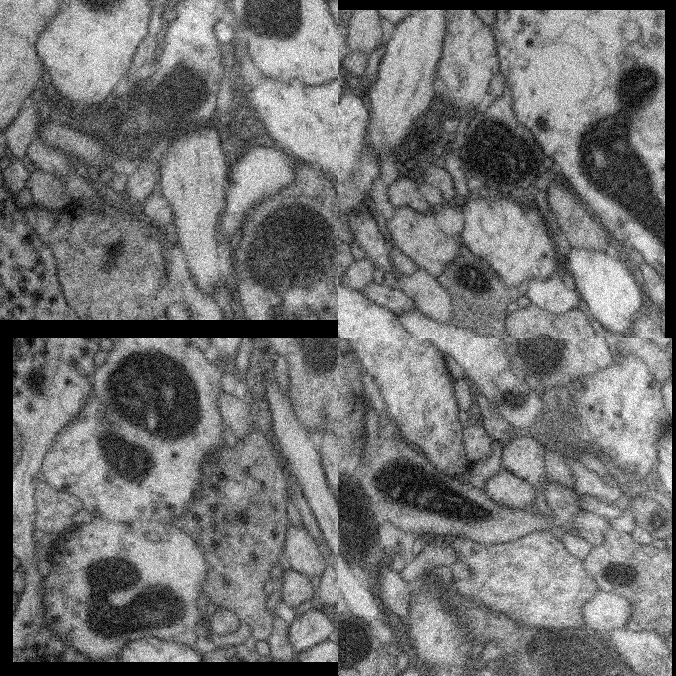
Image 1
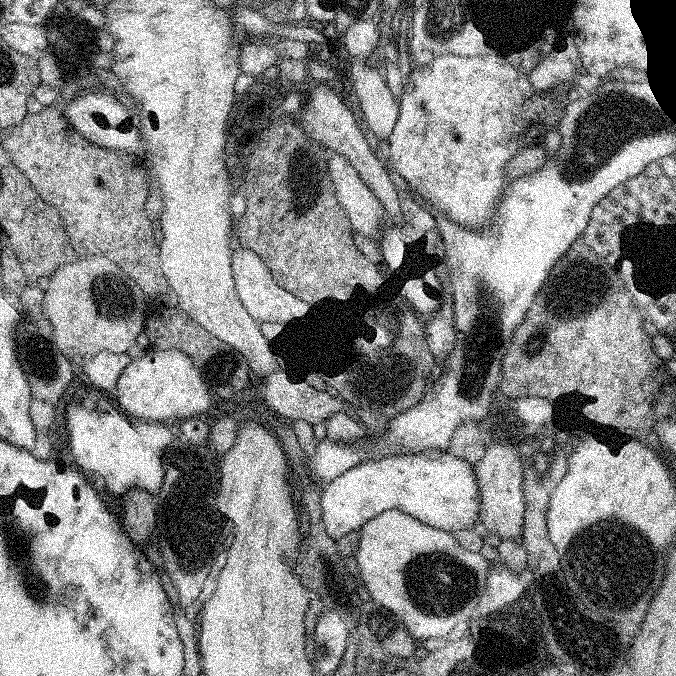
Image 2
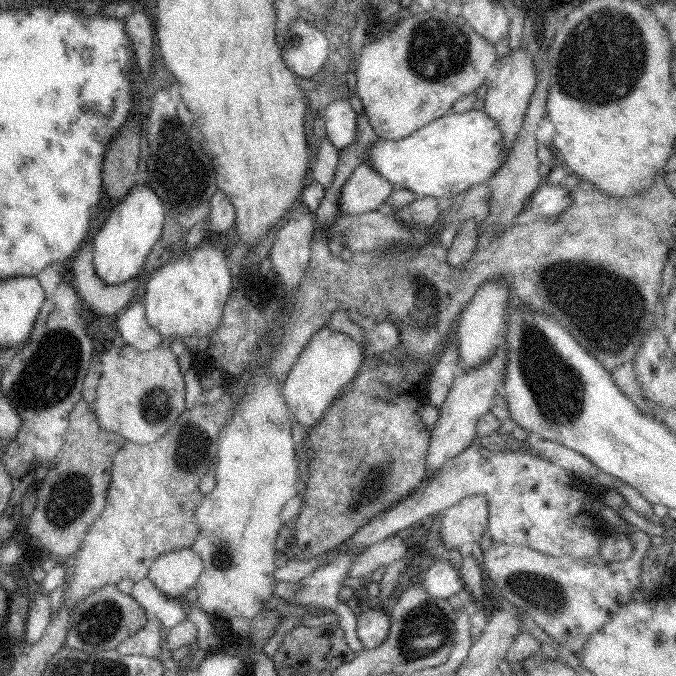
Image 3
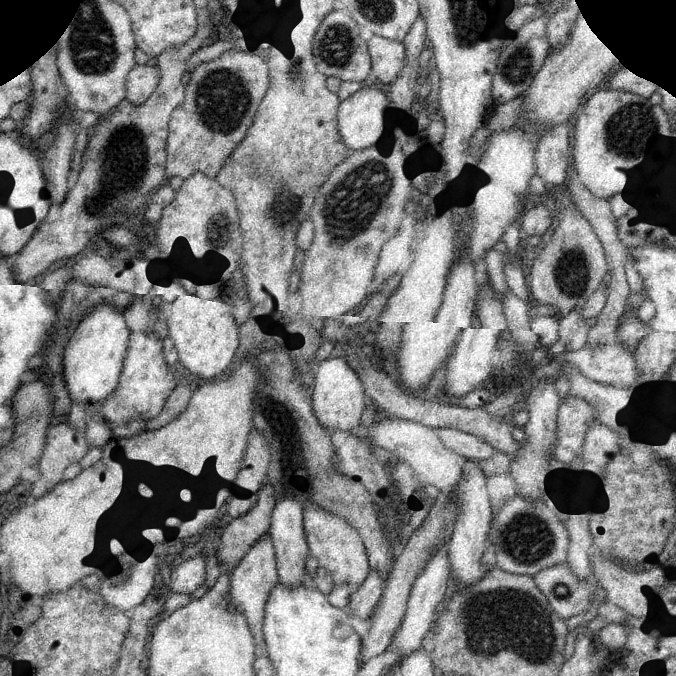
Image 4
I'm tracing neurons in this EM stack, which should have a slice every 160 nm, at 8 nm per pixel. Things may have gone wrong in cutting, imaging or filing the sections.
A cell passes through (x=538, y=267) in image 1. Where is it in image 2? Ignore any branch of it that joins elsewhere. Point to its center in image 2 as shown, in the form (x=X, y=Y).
(x=164, y=384)

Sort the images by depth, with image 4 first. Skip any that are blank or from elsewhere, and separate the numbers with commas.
4, 3, 2, 1

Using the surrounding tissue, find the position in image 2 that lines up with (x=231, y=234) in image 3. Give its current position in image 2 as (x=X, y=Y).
(x=219, y=405)

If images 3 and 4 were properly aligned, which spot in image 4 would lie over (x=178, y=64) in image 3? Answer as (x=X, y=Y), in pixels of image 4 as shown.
(x=44, y=497)

